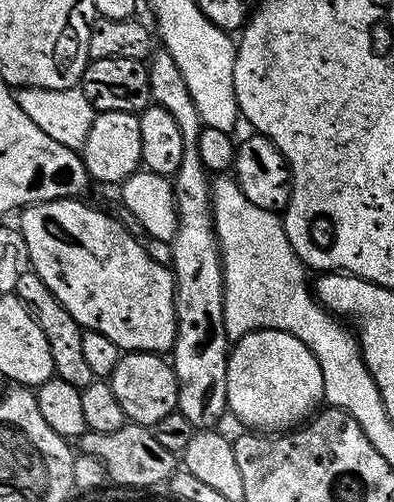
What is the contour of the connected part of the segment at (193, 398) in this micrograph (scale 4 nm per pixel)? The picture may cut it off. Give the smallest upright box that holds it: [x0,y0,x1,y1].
[147,47,229,430]

